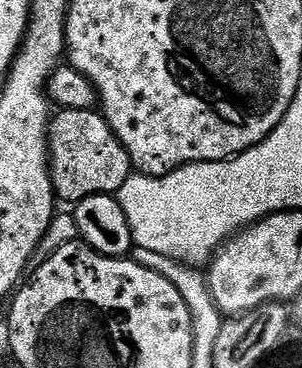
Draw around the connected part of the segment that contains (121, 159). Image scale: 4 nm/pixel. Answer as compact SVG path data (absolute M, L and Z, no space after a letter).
M61 109L58 114L49 122L49 174L54 194L70 203L91 195L116 195L134 167L104 116L93 109Z

